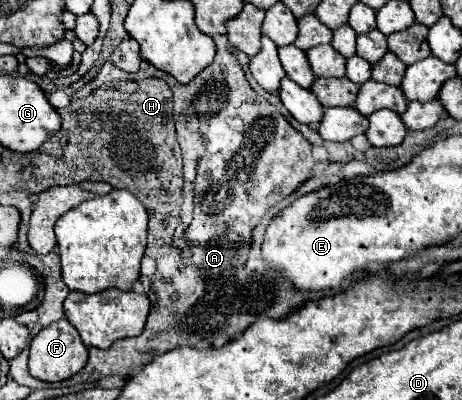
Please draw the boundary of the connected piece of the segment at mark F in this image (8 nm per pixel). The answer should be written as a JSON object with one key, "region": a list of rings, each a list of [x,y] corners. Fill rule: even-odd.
{"region":[[[56,320],[50,326],[42,328],[30,344],[30,360],[28,360],[28,370],[34,378],[44,380],[44,382],[60,382],[84,368],[88,362],[88,346],[80,340],[78,330],[66,320]]]}

